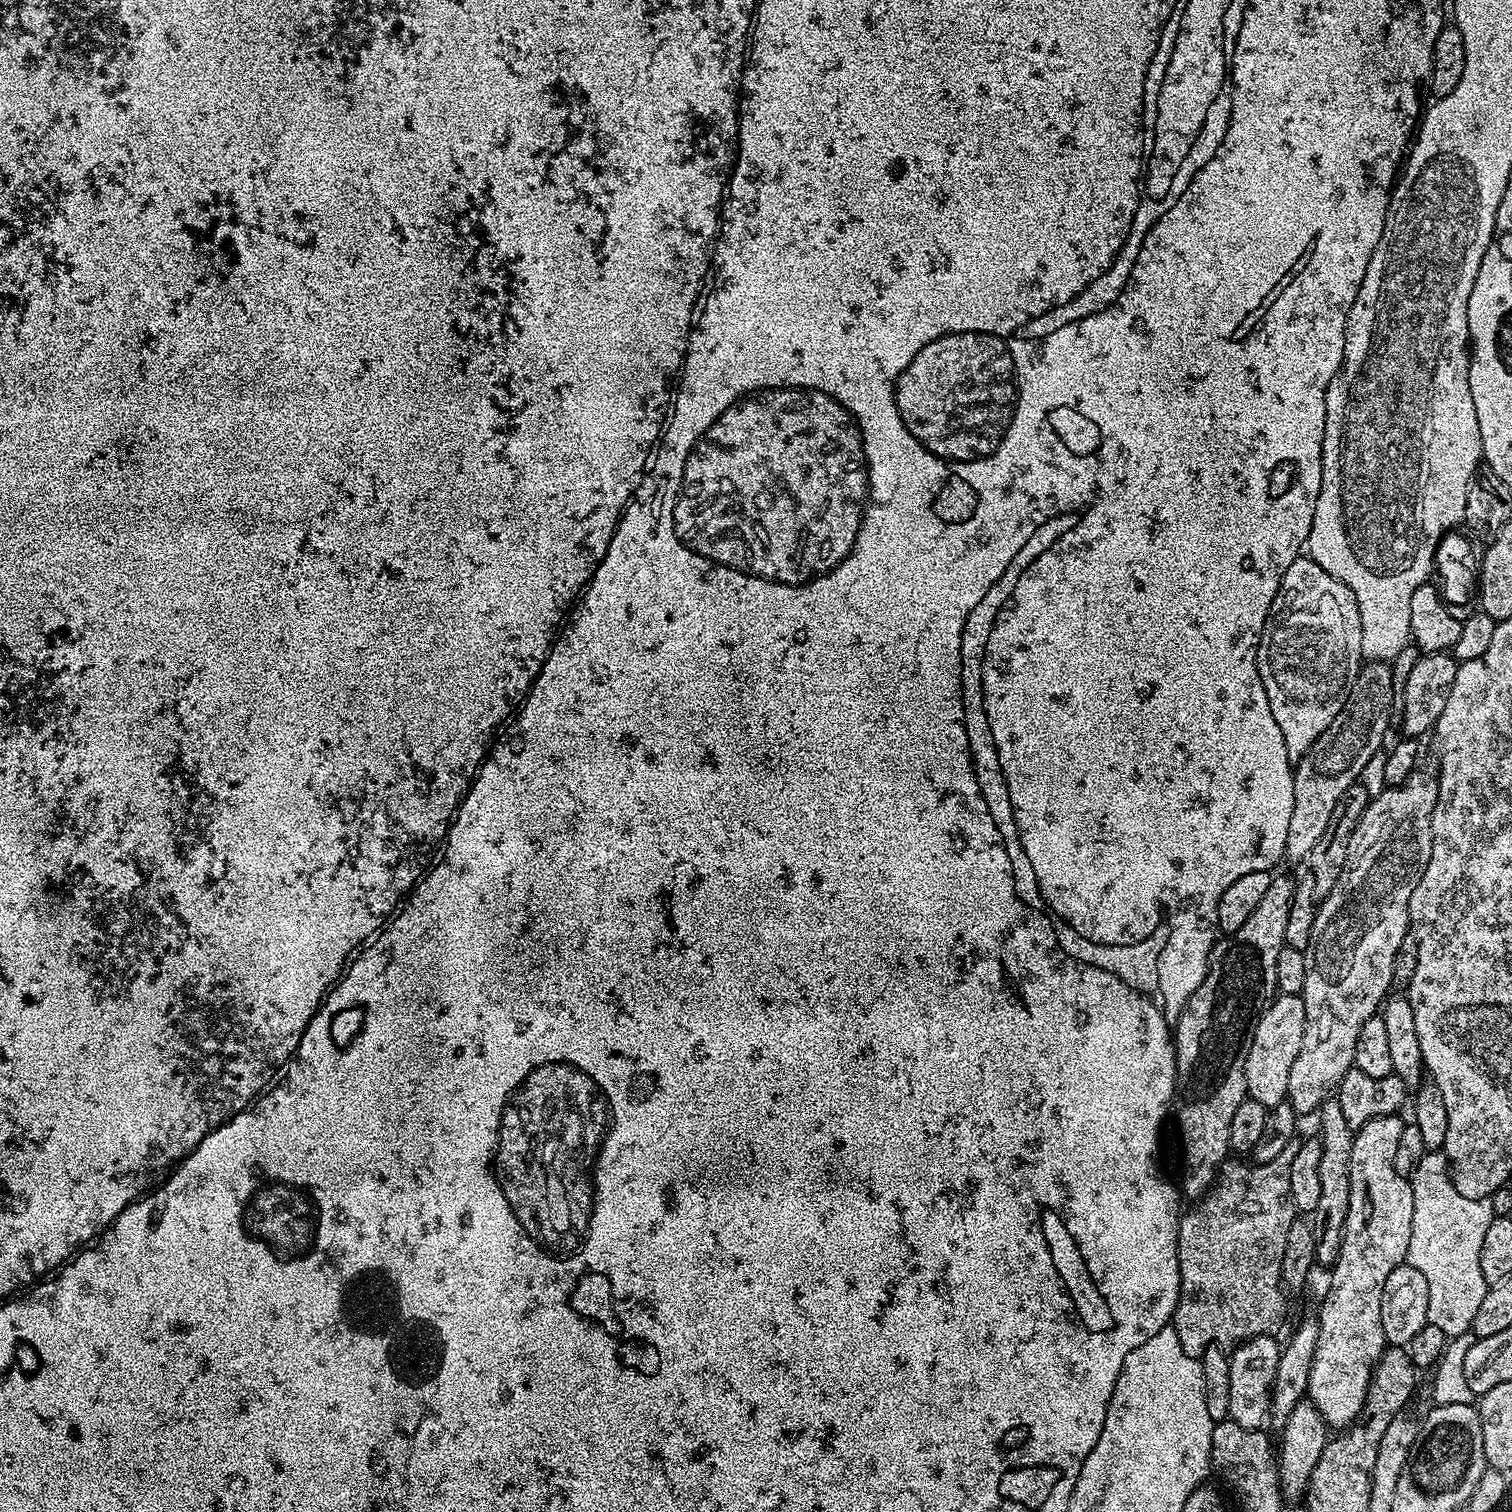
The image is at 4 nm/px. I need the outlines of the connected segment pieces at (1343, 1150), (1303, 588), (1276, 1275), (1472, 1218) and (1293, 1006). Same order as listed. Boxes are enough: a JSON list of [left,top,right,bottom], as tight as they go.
[[1310,1098,1354,1270],[1256,554,1364,762],[1174,1147,1298,1358],[1407,1150,1492,1338],[1246,995,1306,1109]]

